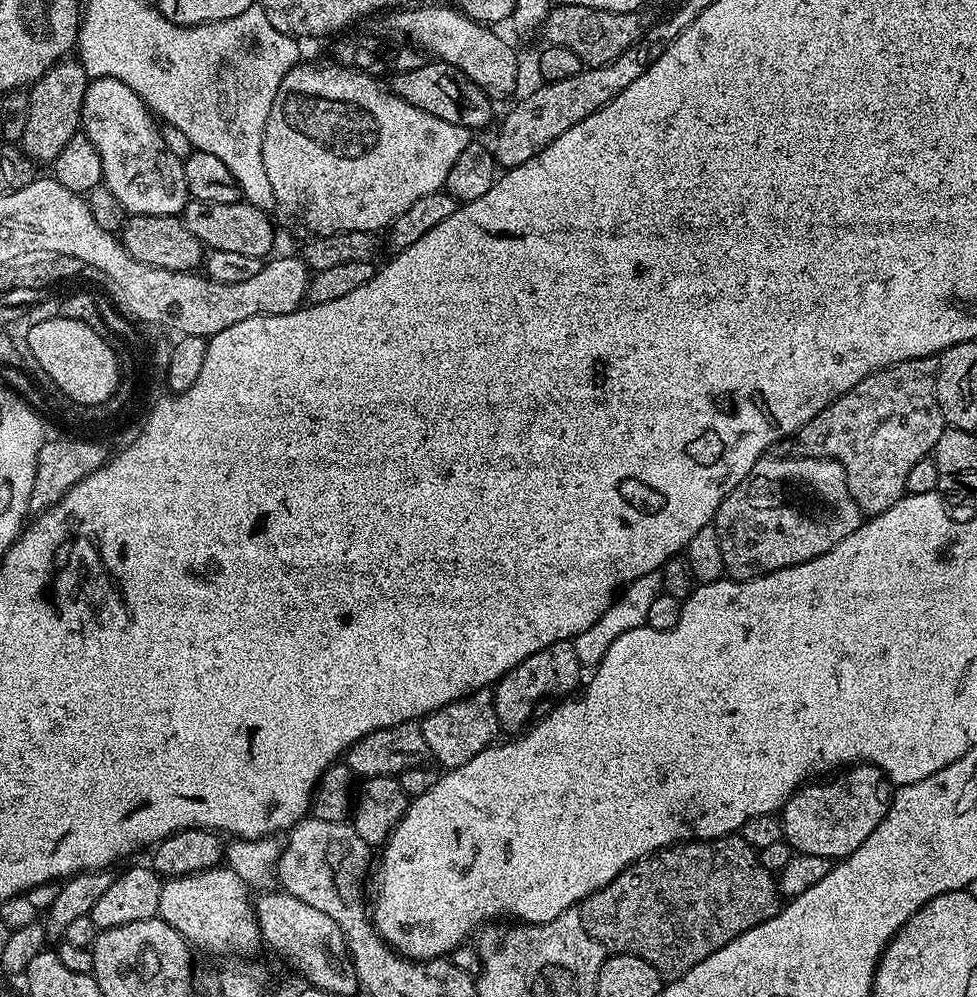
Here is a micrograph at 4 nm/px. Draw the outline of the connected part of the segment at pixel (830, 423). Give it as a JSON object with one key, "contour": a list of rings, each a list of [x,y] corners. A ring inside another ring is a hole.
{"contour":[[[932,358],[907,360],[862,378],[858,386],[814,414],[814,418],[800,428],[794,437],[795,455],[820,456],[824,460],[838,461],[848,479],[850,494],[861,513],[875,514],[890,510],[894,502],[905,496],[906,474],[910,474],[914,462],[925,459],[935,449],[946,427],[936,397],[936,365],[937,361]]]}

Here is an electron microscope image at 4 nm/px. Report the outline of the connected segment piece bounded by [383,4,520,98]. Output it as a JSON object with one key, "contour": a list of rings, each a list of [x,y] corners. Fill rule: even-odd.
{"contour":[[[420,4],[417,8],[401,6],[389,11],[384,18],[384,28],[392,35],[389,37],[399,38],[425,53],[428,51],[429,57],[442,57],[444,63],[462,70],[462,74],[473,80],[487,96],[499,98],[515,90],[520,80],[520,64],[516,61],[515,50],[496,33],[499,31],[470,19],[459,8],[447,8],[444,4]],[[447,44],[453,44],[456,49],[444,54]]]}

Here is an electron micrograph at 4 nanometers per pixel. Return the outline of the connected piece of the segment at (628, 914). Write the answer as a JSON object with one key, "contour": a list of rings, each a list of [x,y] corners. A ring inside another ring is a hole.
{"contour":[[[729,834],[720,836],[716,840],[690,840],[673,844],[670,848],[661,848],[658,852],[652,852],[650,855],[644,856],[638,862],[631,864],[626,870],[622,870],[609,884],[602,886],[594,894],[586,897],[579,905],[578,911],[582,918],[582,926],[586,926],[588,933],[609,953],[619,954],[625,952],[631,956],[642,958],[659,970],[661,977],[676,980],[682,974],[694,970],[694,966],[698,966],[698,962],[710,958],[710,954],[714,954],[714,950],[722,950],[722,946],[734,942],[734,938],[738,938],[746,930],[769,920],[780,911],[781,907],[782,897],[777,877],[768,872],[766,866],[762,866],[757,849],[750,847],[738,834]]]}

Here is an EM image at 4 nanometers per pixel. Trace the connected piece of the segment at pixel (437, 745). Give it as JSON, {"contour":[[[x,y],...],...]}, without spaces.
{"contour":[[[488,690],[471,692],[468,696],[458,698],[446,706],[434,710],[419,721],[422,738],[426,738],[428,755],[433,761],[437,760],[435,763],[441,769],[466,766],[466,762],[470,762],[470,758],[474,758],[477,754],[482,754],[482,750],[492,747],[497,739],[496,732],[501,731],[492,698],[493,693]]]}

